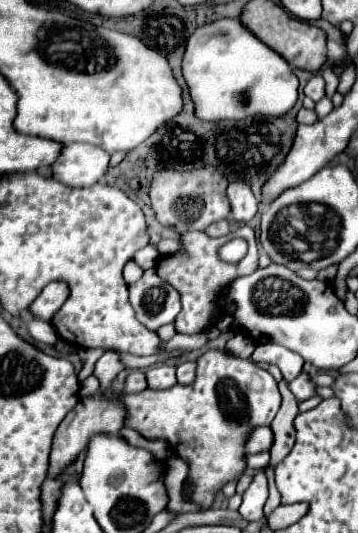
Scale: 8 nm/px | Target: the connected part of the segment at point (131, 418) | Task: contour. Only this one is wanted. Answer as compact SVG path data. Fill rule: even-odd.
M210 350L198 358L198 370L196 380L188 386L176 384L168 390L150 390L138 394L124 394L124 406L126 406L126 420L124 424L128 428L134 428L142 436L148 436L148 440L162 440L172 446L172 450L188 464L188 476L186 482L192 484L190 502L202 506L208 510L216 498L216 494L228 484L230 480L238 478L246 470L246 440L248 434L254 428L260 428L260 410L262 418L264 414L270 414L272 420L274 414L280 408L280 392L276 386L276 380L270 372L256 366L252 360L236 358L224 350Z

